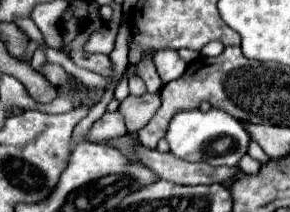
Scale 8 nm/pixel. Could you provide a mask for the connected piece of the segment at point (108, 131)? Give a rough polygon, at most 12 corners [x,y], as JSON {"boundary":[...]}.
{"boundary":[[106,112],[86,138],[102,142],[126,134],[122,112]]}

